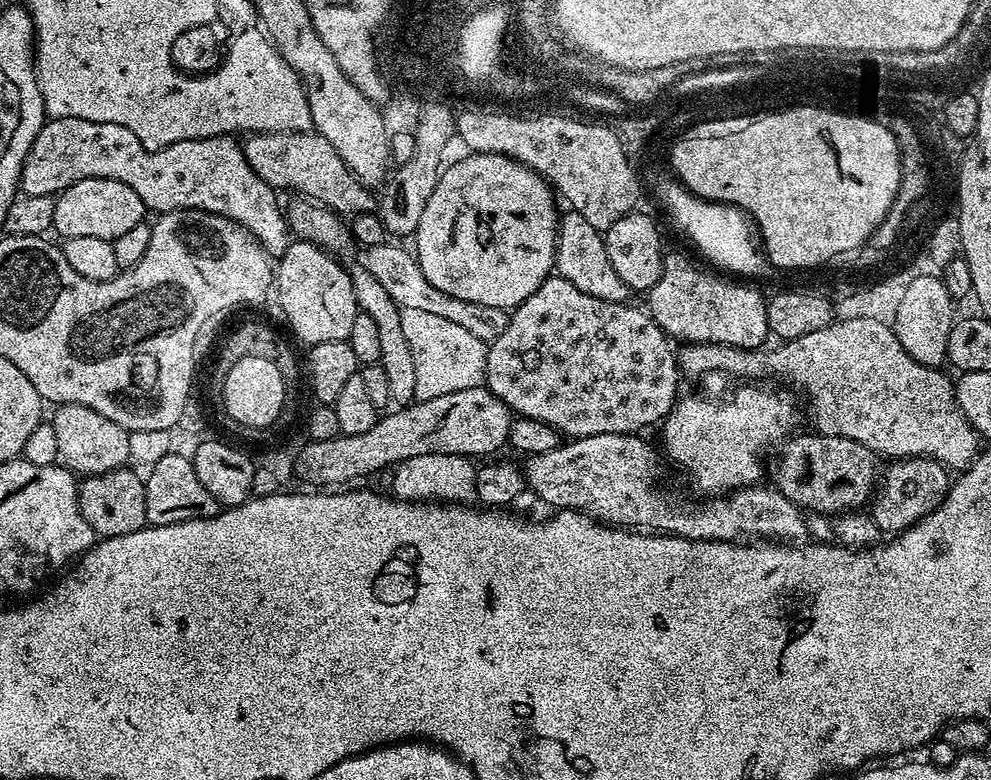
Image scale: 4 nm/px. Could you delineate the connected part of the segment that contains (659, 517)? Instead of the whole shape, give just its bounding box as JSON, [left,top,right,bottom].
[522,432,810,542]

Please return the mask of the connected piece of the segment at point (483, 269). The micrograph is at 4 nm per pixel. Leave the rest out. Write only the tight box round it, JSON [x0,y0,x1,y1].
[414,152,558,310]

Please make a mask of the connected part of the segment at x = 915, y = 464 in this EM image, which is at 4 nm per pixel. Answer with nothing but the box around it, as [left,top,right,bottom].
[870,456,950,534]

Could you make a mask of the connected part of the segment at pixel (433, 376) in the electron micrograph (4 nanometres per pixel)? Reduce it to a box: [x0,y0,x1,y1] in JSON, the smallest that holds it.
[400,309,488,400]

